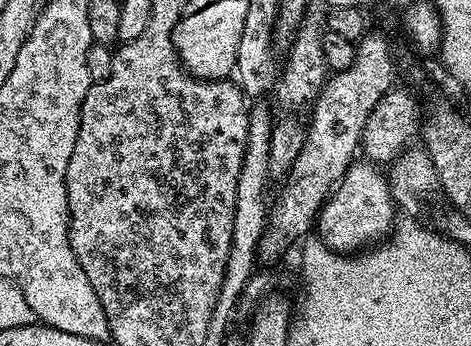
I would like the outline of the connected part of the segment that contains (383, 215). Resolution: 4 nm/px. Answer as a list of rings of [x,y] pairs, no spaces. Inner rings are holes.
[[[371,163],[359,164],[352,164],[319,211],[317,233],[319,229],[318,236],[328,249],[359,251],[374,246],[382,242],[396,224],[397,206],[391,199],[391,182],[384,170]]]

